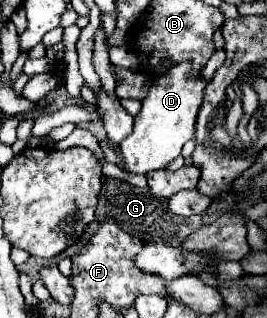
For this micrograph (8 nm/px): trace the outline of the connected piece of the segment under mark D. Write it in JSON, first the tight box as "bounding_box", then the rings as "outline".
{"bounding_box":[119,64,207,174],"outline":[[[175,64],[165,74],[157,76],[143,98],[141,112],[135,116],[133,132],[119,144],[123,166],[131,174],[147,174],[151,170],[167,168],[177,156],[181,156],[183,144],[195,134],[195,118],[203,100],[207,82],[201,76],[191,74],[191,64]]]}

